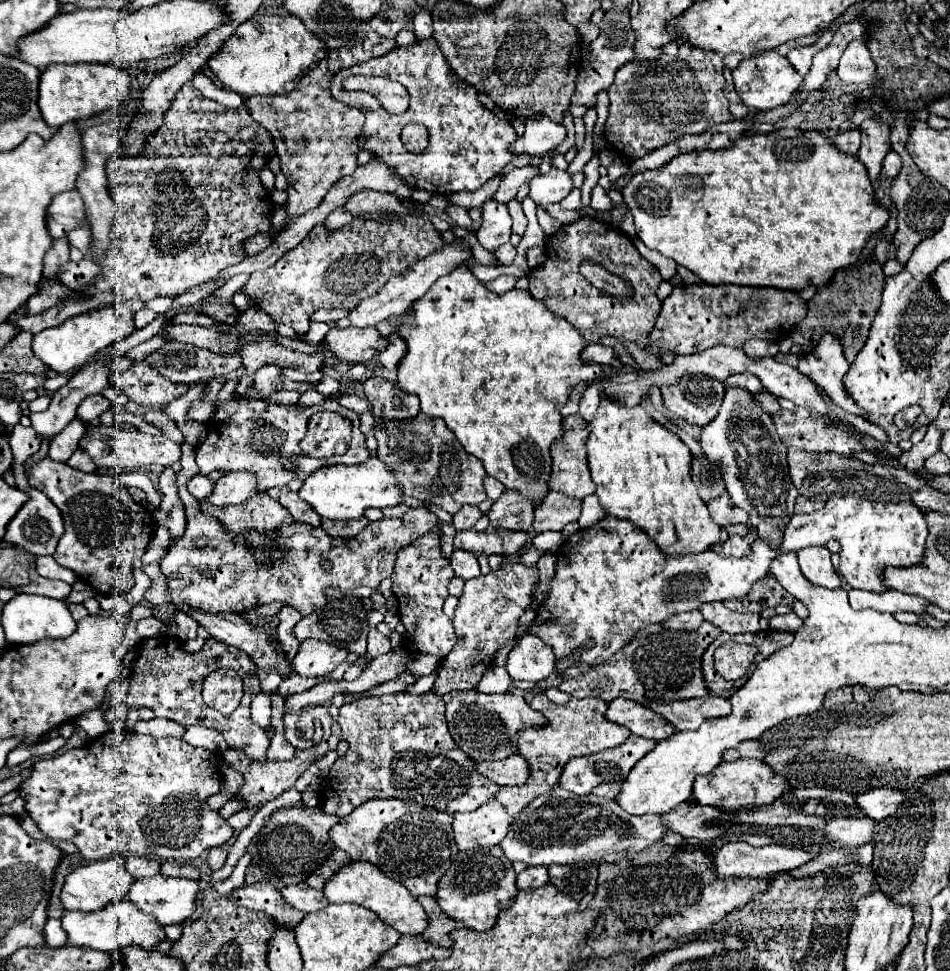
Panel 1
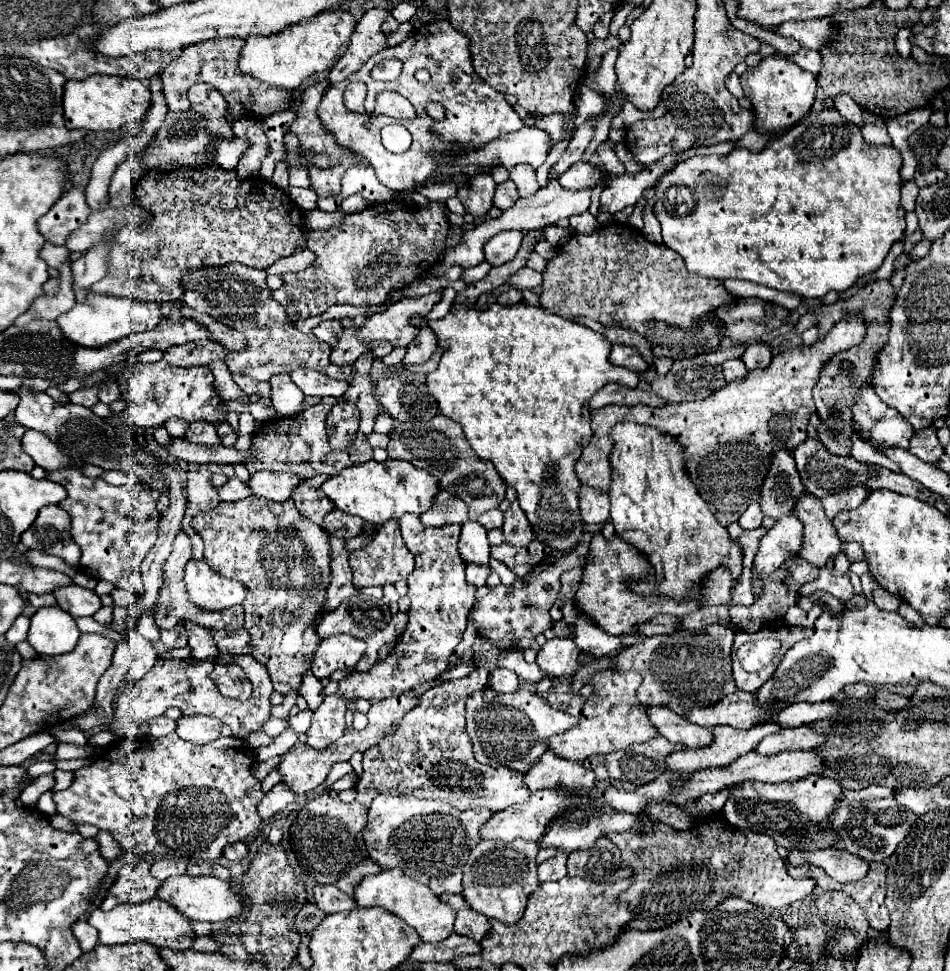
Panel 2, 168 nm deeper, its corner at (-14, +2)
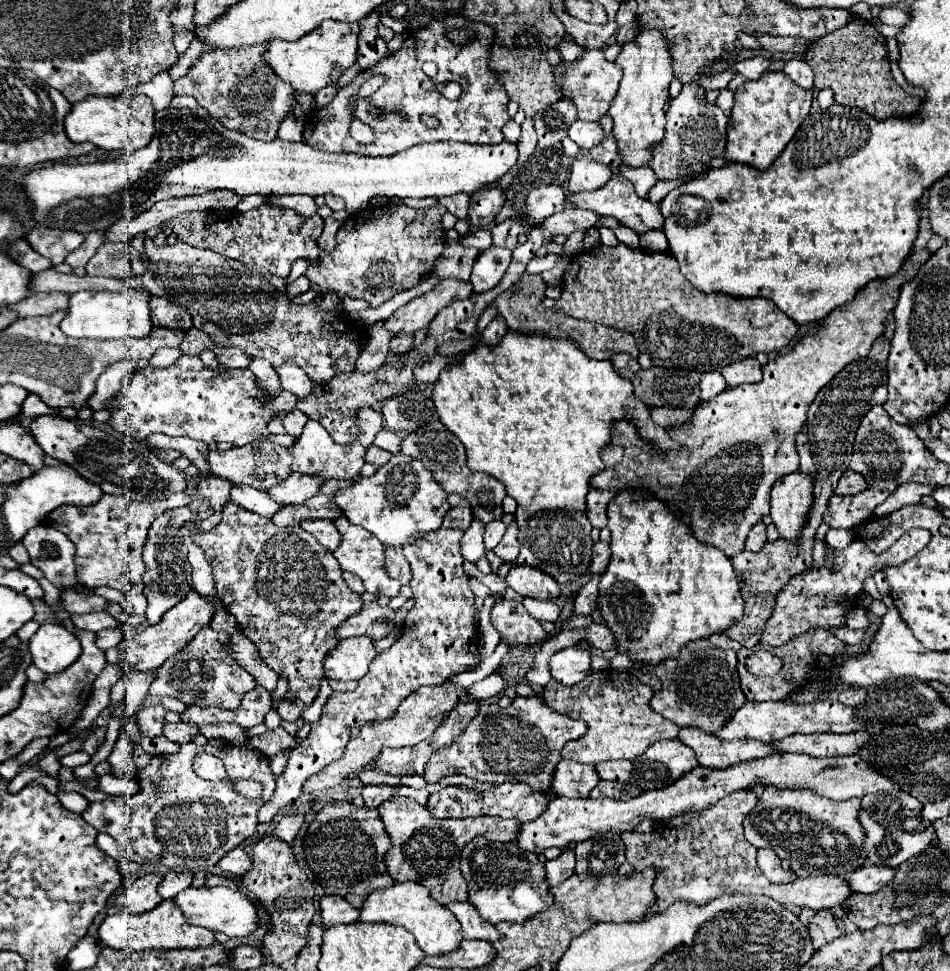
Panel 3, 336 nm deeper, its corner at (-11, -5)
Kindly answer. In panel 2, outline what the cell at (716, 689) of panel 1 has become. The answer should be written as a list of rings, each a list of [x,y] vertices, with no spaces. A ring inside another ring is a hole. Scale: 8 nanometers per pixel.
[[[732,660],[732,666],[734,666],[734,672],[732,672],[732,674],[734,674],[736,688],[738,688],[738,690],[744,690],[744,692],[756,692],[756,690],[774,674],[776,662],[770,664],[768,668],[764,668],[764,670],[762,670],[762,676],[760,676],[758,672],[754,672],[754,674],[744,672],[736,660]]]

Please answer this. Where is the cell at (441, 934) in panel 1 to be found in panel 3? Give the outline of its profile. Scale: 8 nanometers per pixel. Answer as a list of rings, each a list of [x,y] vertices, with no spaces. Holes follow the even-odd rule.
[[[467,901],[449,903],[447,909],[463,925],[463,937],[465,939],[483,939],[483,941],[497,941],[499,939],[499,931],[495,929],[495,925],[481,919],[481,915],[477,913],[477,909],[471,903],[467,903]]]

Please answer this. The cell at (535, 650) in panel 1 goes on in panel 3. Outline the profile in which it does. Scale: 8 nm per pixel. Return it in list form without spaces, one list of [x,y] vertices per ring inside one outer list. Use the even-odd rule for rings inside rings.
[[[569,647],[557,651],[551,657],[551,675],[563,685],[575,685],[591,673],[591,655],[589,651]]]

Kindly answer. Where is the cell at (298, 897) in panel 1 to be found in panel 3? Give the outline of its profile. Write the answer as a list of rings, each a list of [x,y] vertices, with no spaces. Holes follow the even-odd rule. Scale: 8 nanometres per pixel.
[[[329,895],[329,897],[321,899],[321,917],[323,917],[325,927],[333,927],[333,925],[341,925],[341,923],[349,925],[349,923],[359,921],[359,909],[349,905],[339,895]]]

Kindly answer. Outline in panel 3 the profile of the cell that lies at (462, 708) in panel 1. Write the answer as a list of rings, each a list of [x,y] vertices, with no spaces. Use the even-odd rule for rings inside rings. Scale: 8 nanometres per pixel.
[[[535,695],[535,697],[515,697],[513,705],[507,709],[501,709],[495,703],[483,701],[479,707],[477,717],[467,725],[461,737],[457,737],[449,747],[443,747],[437,751],[437,755],[429,759],[427,769],[425,769],[425,781],[427,783],[437,783],[439,779],[447,775],[467,775],[475,781],[489,781],[489,783],[507,783],[507,781],[525,781],[533,789],[545,791],[549,789],[549,779],[553,779],[553,771],[557,763],[561,761],[561,749],[567,741],[579,739],[587,731],[585,721],[571,719],[567,715],[561,715],[553,711],[551,707],[545,705],[545,701]]]

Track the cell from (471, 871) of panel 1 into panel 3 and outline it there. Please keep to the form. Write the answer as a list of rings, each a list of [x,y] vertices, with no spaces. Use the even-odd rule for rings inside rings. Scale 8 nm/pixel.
[[[473,841],[463,847],[461,855],[461,873],[469,885],[469,901],[477,907],[479,915],[487,919],[489,923],[499,923],[499,921],[513,921],[521,923],[541,911],[547,911],[555,901],[547,885],[547,875],[545,875],[545,865],[537,859],[535,853],[525,853],[521,851],[515,843],[499,843],[491,847],[473,847]]]

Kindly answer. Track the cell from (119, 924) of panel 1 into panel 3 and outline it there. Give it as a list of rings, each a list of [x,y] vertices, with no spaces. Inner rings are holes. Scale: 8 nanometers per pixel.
[[[173,899],[161,901],[153,911],[133,915],[133,913],[113,913],[107,915],[103,925],[99,927],[99,939],[107,947],[127,949],[127,951],[143,951],[143,949],[197,949],[215,943],[215,933],[205,927],[195,927],[187,923],[181,909],[173,903]]]

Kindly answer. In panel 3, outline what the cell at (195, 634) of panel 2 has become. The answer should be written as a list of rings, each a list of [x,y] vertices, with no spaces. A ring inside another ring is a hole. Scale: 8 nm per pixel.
[[[211,627],[201,629],[189,645],[177,655],[169,657],[167,663],[159,667],[157,679],[149,687],[149,695],[153,697],[175,697],[185,705],[199,707],[221,707],[221,709],[237,709],[247,691],[255,689],[255,677],[247,673],[231,655],[225,651],[225,645],[231,641],[229,633],[217,633]]]

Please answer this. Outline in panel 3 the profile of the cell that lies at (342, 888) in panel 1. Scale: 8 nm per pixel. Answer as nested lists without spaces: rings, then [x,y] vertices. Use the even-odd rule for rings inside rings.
[[[407,881],[407,883],[395,883],[389,889],[377,889],[373,891],[363,909],[361,909],[361,921],[365,923],[391,923],[391,925],[401,925],[407,931],[411,931],[417,939],[417,945],[425,955],[445,955],[451,951],[457,951],[459,943],[463,941],[461,935],[461,923],[457,917],[437,903],[431,897],[431,891],[419,883]]]

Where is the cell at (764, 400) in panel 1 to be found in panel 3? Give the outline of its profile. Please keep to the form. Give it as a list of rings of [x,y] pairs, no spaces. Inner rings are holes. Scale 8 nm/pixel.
[[[915,249],[901,271],[897,275],[891,275],[887,279],[879,279],[863,287],[851,303],[845,307],[833,309],[815,331],[809,331],[793,351],[787,355],[771,359],[763,367],[763,381],[753,385],[739,385],[733,389],[721,391],[717,397],[713,397],[707,403],[701,403],[695,409],[695,415],[691,423],[679,427],[679,429],[667,429],[667,433],[683,445],[683,449],[659,453],[653,451],[649,445],[645,445],[635,427],[631,423],[619,421],[613,431],[611,447],[607,445],[603,449],[603,463],[605,471],[593,477],[591,487],[593,489],[607,489],[607,491],[621,491],[621,489],[645,489],[651,491],[657,499],[677,501],[685,513],[691,517],[691,527],[701,543],[719,547],[729,559],[745,549],[745,539],[753,523],[761,521],[769,513],[769,491],[773,483],[783,477],[785,473],[793,473],[799,467],[799,455],[795,451],[795,435],[801,431],[807,409],[817,397],[817,393],[853,359],[867,357],[873,341],[885,333],[885,317],[895,309],[895,303],[899,299],[901,285],[909,279],[917,277],[917,271],[923,263],[927,263],[931,257],[931,251],[927,249]]]

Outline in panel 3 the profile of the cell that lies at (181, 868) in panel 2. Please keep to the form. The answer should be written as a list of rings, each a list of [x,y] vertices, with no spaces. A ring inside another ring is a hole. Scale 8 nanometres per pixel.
[[[171,871],[165,875],[163,883],[157,887],[159,895],[163,899],[173,899],[177,893],[185,891],[193,881],[193,873],[191,871],[185,871],[185,873],[177,873],[177,871]]]

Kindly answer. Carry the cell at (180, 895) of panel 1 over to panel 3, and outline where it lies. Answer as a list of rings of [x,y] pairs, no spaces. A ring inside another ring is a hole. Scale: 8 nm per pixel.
[[[189,887],[175,897],[175,903],[187,917],[191,925],[207,927],[213,931],[223,931],[229,937],[247,937],[259,929],[259,915],[253,901],[241,891],[233,891],[227,887]]]

